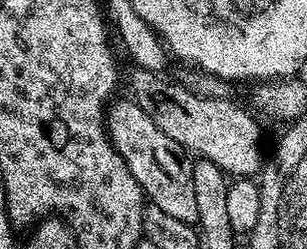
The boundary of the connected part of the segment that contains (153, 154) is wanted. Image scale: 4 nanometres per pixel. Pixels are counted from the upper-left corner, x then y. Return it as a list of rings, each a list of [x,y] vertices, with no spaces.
[[[128,97],[114,98],[108,104],[105,113],[105,125],[113,148],[123,157],[131,177],[139,181],[142,191],[145,192],[148,202],[154,207],[163,209],[178,221],[196,224],[197,206],[193,181],[187,167],[181,164],[178,148],[169,140],[167,133],[139,109],[139,105]]]

